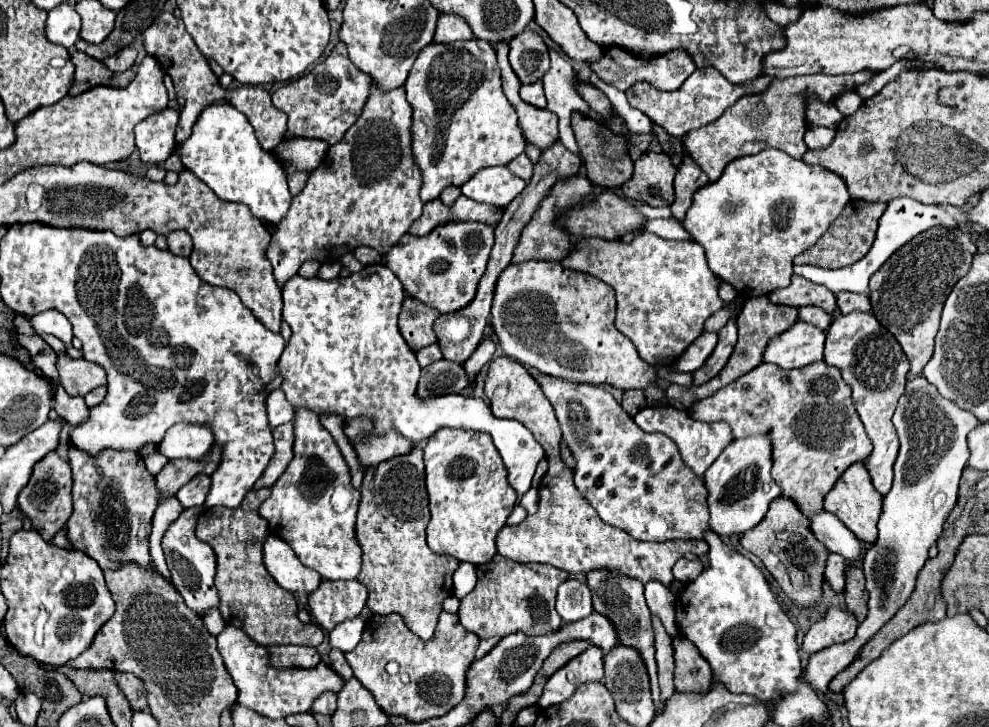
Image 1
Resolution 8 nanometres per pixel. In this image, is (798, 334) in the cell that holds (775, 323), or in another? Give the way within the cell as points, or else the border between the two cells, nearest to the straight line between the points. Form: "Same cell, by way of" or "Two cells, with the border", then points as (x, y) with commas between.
Two cells, with the border (761, 363), (761, 355), (764, 353), (768, 340), (791, 328), (794, 322), (799, 319)

